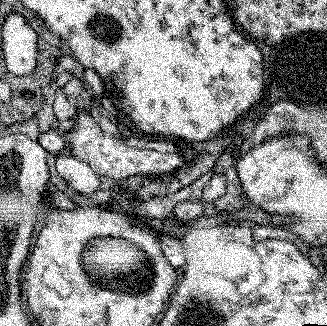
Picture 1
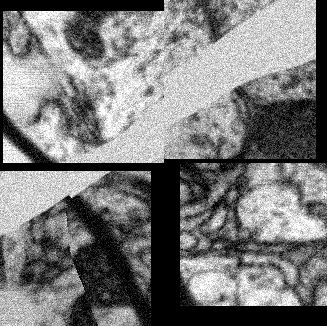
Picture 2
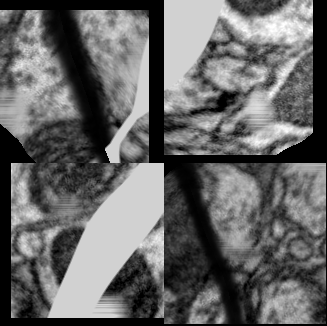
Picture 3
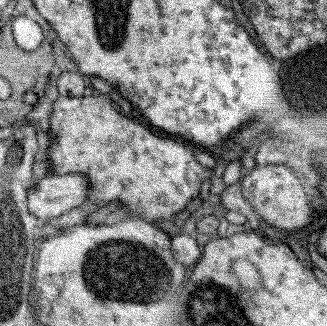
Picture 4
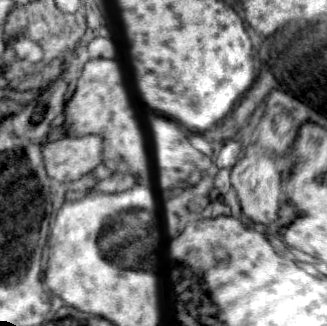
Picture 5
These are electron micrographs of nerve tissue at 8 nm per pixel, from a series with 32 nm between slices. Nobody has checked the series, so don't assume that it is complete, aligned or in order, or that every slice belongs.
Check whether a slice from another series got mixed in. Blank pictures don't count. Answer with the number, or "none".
none

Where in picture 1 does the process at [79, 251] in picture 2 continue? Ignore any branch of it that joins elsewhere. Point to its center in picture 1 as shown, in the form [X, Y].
[101, 278]

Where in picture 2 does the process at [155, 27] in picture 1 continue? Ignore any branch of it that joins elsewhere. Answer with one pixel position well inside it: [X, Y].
[148, 66]

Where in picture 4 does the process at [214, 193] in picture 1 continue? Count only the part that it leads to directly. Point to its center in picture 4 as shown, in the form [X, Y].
[234, 172]

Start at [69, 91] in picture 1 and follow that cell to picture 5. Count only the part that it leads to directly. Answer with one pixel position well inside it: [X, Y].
[101, 47]

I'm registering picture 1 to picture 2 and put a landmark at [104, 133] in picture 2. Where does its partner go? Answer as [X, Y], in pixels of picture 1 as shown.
[141, 121]

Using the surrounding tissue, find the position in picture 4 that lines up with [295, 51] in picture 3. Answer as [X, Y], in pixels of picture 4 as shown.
[37, 243]

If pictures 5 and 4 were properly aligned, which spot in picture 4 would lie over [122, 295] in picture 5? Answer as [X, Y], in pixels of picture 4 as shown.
[108, 324]

